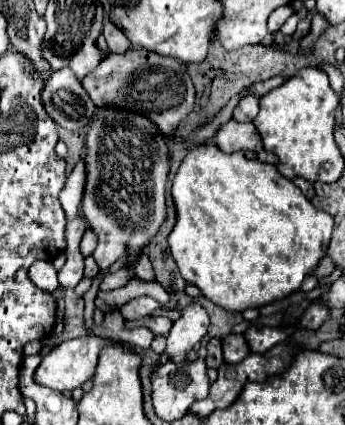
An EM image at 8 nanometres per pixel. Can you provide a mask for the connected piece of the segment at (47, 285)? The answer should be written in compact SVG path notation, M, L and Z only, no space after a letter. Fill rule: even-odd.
M37 261L31 269L29 269L29 275L31 275L31 281L43 289L43 291L49 291L53 293L59 283L57 283L57 269L53 267L51 261Z

